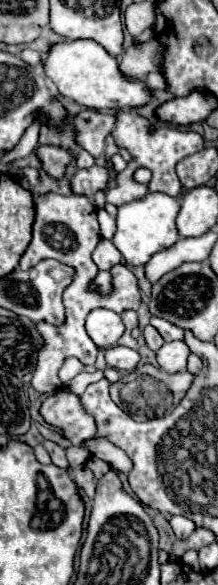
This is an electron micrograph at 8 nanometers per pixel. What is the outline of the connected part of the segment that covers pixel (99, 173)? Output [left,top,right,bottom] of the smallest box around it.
[69,166,107,196]

